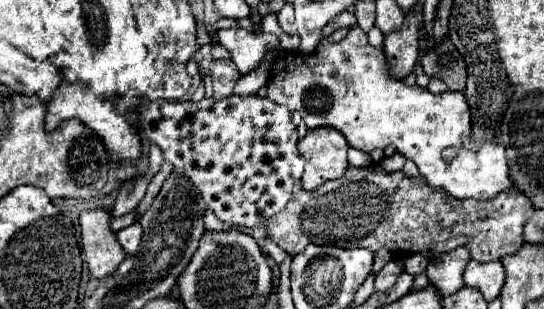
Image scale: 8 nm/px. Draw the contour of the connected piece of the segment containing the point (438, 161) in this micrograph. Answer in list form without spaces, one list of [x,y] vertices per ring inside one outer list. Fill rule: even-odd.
[[[235,25],[229,29],[223,29],[217,33],[223,47],[227,47],[233,55],[233,63],[241,73],[255,71],[263,59],[265,53],[275,53],[275,63],[271,65],[269,81],[267,81],[267,97],[275,103],[285,105],[291,113],[299,111],[307,129],[319,129],[319,127],[333,127],[345,135],[351,147],[371,153],[373,149],[385,149],[387,145],[393,145],[401,155],[415,161],[419,167],[419,173],[427,179],[429,187],[433,189],[445,189],[449,195],[457,199],[491,199],[495,193],[501,193],[501,189],[511,189],[511,179],[507,177],[507,159],[503,145],[495,145],[495,141],[483,143],[479,151],[469,151],[463,147],[463,137],[471,133],[471,121],[469,121],[469,109],[463,93],[459,91],[447,91],[441,95],[433,95],[423,87],[409,87],[403,81],[395,81],[393,77],[387,77],[387,63],[381,49],[375,49],[367,41],[367,33],[363,33],[357,25],[349,31],[345,39],[339,43],[329,43],[319,51],[313,53],[301,53],[301,51],[283,51],[279,47],[279,37],[273,33],[259,33],[253,35],[245,31],[243,27]]]

